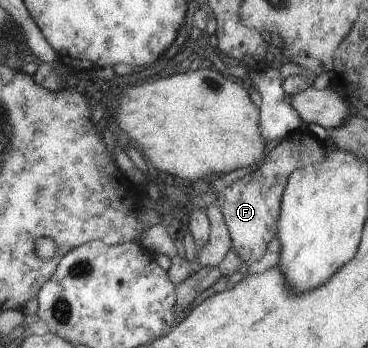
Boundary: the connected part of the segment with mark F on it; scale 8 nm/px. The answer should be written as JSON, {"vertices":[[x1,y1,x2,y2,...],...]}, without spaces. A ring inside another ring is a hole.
{"vertices":[[307,129,288,133,274,149,265,156,265,161,255,171,231,183,218,194,216,202,224,217,231,240,231,249,239,255,239,261,247,265,259,260,265,253,267,243,276,235,276,221,280,215,279,199,289,175,304,165,311,165,325,155,325,146,320,139,309,135]]}

